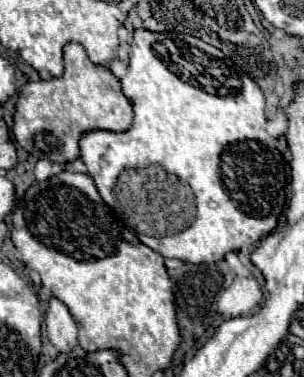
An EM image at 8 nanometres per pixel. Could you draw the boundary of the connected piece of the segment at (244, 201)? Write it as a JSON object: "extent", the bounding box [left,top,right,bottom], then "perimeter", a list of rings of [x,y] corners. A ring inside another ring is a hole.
{"extent":[80,28,288,264],"perimeter":[[[138,28],[134,32],[134,42],[130,46],[130,64],[128,64],[128,72],[126,76],[120,80],[122,82],[122,92],[126,94],[126,98],[132,102],[134,108],[134,122],[126,132],[108,132],[108,130],[92,130],[92,132],[84,132],[84,136],[80,138],[80,158],[88,168],[88,174],[94,178],[96,188],[102,196],[102,200],[118,214],[118,218],[136,232],[138,240],[142,244],[146,244],[148,248],[152,248],[154,252],[162,254],[164,258],[178,258],[184,262],[192,262],[192,264],[210,264],[210,262],[218,262],[224,258],[226,252],[230,250],[240,250],[240,248],[252,248],[256,246],[256,242],[266,236],[268,232],[272,232],[278,224],[278,216],[284,210],[286,204],[286,184],[288,184],[288,164],[284,160],[284,156],[276,150],[276,138],[272,138],[266,132],[266,116],[264,116],[264,94],[262,90],[244,74],[242,76],[242,86],[240,90],[236,90],[234,94],[228,96],[218,96],[218,94],[208,94],[202,88],[196,88],[188,82],[182,82],[174,72],[170,72],[164,62],[154,54],[152,44],[156,40],[162,40],[164,34],[158,32],[150,32],[150,30],[142,30]]]}

